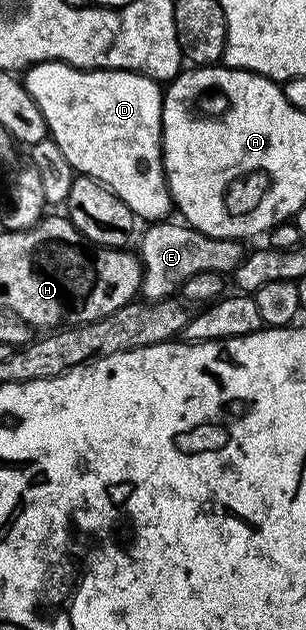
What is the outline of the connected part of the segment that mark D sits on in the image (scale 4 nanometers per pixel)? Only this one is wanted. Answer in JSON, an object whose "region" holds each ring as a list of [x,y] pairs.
{"region":[[[35,62],[25,71],[24,85],[75,175],[103,182],[143,223],[171,217],[162,163],[164,90],[155,79],[135,70],[81,70],[66,62]]]}

